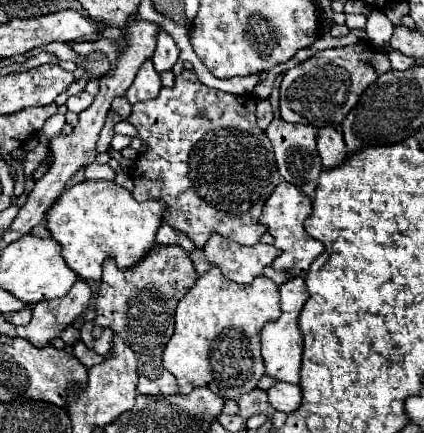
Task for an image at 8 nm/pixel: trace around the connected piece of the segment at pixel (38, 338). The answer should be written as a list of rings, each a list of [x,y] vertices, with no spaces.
[[[77,279],[65,297],[33,305],[33,319],[29,325],[17,327],[17,337],[31,341],[35,347],[51,345],[85,311],[89,299],[91,287],[87,281]]]

